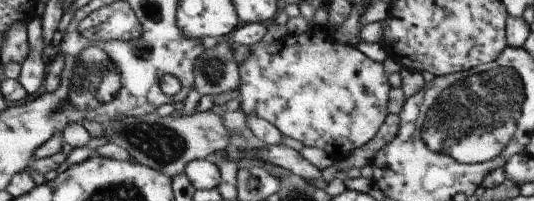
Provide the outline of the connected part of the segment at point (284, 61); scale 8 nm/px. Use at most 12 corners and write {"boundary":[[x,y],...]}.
{"boundary":[[315,23],[249,46],[237,96],[347,157],[388,114],[381,63]]}

